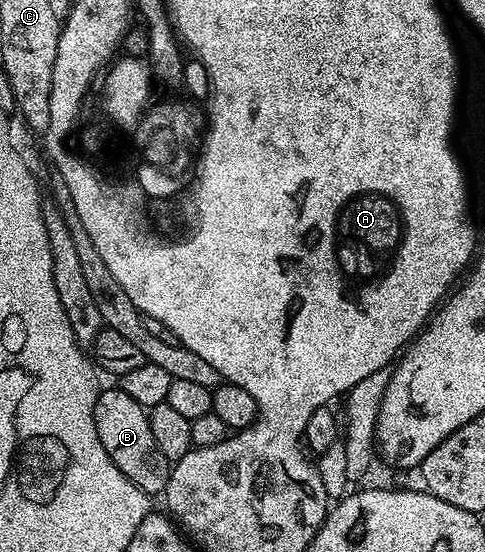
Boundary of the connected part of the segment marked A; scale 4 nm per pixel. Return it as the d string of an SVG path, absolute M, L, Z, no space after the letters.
M354 190L354 194L346 194L342 202L338 202L338 210L334 210L336 220L330 226L330 254L332 264L328 269L338 273L340 292L346 298L362 294L362 290L382 287L382 282L394 274L394 266L398 266L398 258L402 258L402 246L406 246L406 210L402 210L402 202L390 194L390 190Z

